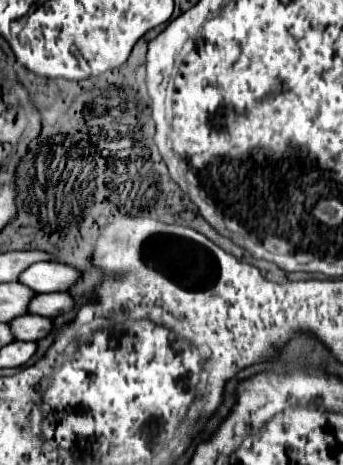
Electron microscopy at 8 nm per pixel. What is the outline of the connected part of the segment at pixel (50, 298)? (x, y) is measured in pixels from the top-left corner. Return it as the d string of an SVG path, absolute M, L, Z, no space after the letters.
M69 292L37 294L29 304L29 312L39 314L39 316L47 316L47 318L55 318L59 314L71 312L73 306L75 306L75 300Z

